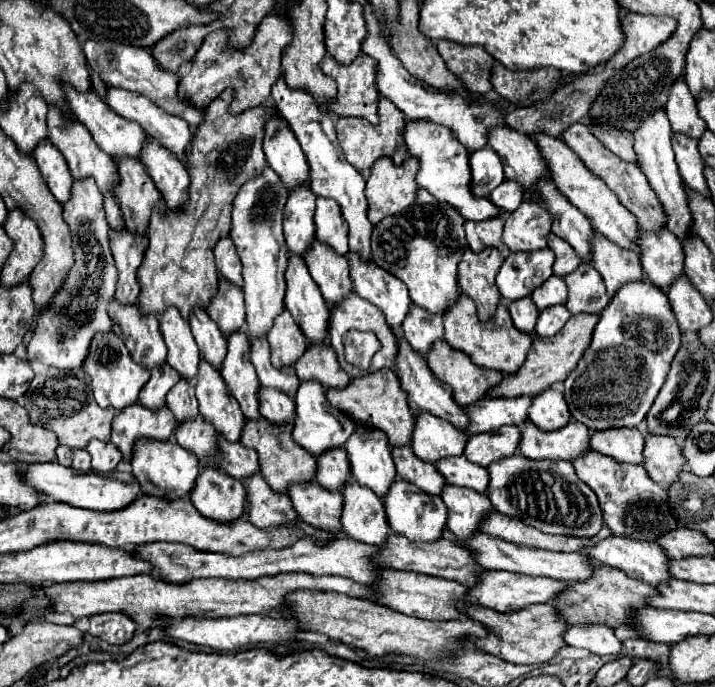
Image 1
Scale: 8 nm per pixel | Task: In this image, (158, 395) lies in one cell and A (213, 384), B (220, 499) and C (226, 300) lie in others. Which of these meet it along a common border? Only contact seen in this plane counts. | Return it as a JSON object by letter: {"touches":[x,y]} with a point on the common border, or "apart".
{"A":"apart","B":"apart","C":"apart"}

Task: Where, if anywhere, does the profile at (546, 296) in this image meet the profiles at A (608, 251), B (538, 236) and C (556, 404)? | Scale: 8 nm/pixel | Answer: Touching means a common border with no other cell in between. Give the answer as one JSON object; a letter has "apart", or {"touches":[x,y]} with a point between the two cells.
{"A":"apart","B":"apart","C":"apart"}

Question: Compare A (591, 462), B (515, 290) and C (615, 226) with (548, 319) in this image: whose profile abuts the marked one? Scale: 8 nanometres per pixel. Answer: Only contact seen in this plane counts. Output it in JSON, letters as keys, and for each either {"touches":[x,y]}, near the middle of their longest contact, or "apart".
{"A":"apart","B":"apart","C":"apart"}

